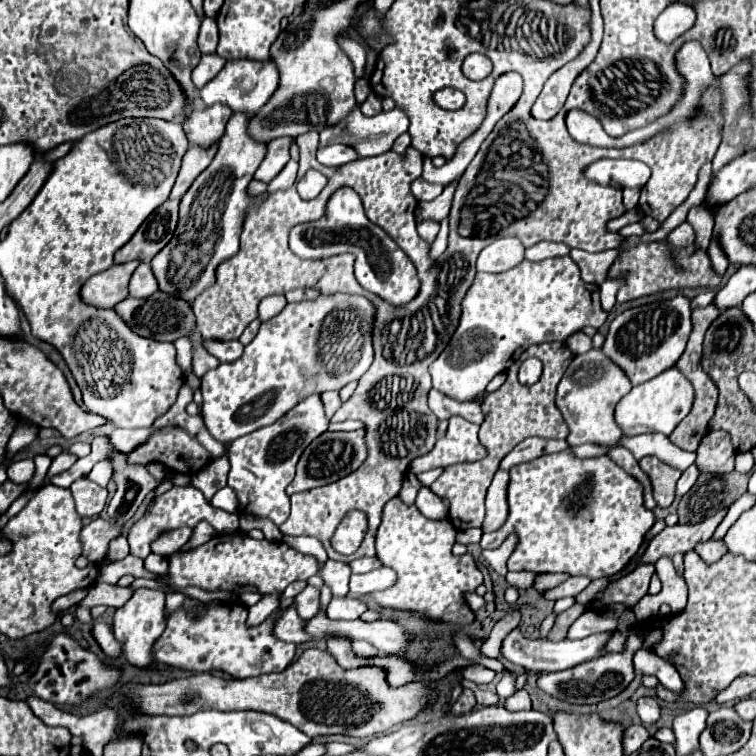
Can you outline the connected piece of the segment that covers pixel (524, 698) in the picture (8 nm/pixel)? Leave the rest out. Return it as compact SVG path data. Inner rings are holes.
M520 689L512 697L508 697L504 701L504 707L508 711L522 711L522 709L530 709L532 707L532 701L530 701L530 695L526 693L526 689Z

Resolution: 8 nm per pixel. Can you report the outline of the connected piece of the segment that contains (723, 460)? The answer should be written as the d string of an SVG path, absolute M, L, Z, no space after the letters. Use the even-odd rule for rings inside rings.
M710 431L696 449L700 473L730 473L734 469L734 447L726 431Z

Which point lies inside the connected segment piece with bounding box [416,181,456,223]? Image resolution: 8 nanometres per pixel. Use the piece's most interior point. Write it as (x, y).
(436, 210)

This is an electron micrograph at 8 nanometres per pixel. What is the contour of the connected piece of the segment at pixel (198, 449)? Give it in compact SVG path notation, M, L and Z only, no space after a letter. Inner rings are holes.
M166 427L158 431L158 435L152 435L150 441L136 447L128 455L128 459L130 463L142 463L142 465L146 465L150 459L158 459L169 470L186 474L184 459L201 459L208 462L210 454L180 427Z

